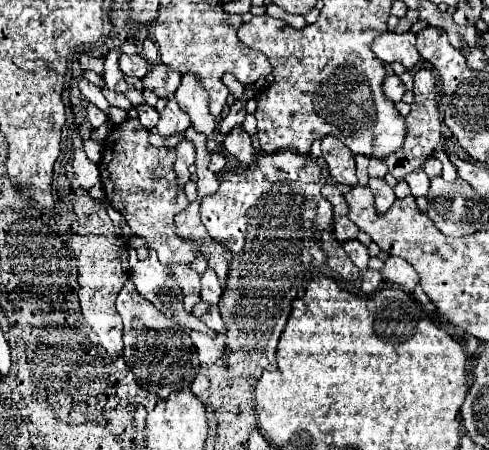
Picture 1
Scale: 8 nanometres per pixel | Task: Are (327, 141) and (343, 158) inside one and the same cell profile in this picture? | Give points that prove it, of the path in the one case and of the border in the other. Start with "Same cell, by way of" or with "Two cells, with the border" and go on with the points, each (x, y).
Same cell, by way of (337, 148)

